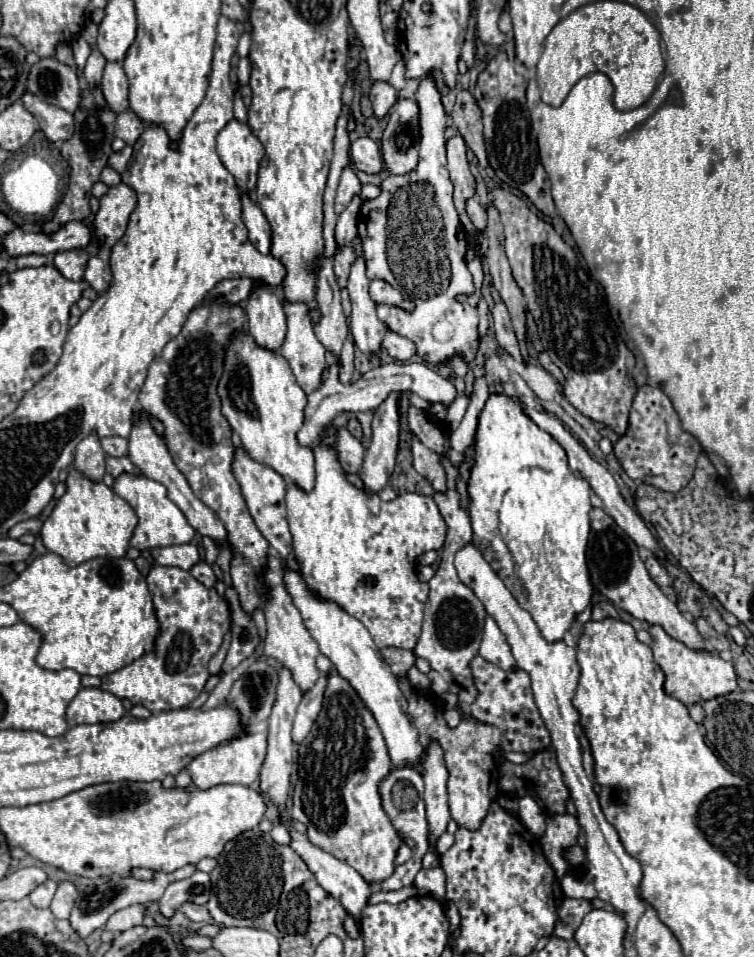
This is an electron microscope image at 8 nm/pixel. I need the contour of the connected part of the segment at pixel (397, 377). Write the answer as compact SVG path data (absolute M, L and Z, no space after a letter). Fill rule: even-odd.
M389 363L389 365L379 365L377 369L367 371L363 377L359 377L355 383L343 385L337 377L337 367L329 367L329 375L325 383L315 389L311 395L307 395L307 405L305 405L305 423L297 433L297 441L303 447L311 447L319 437L321 431L339 415L339 413L357 413L357 411L373 411L387 399L391 391L413 391L425 401L431 403L445 403L449 405L455 397L457 391L451 385L451 381L443 379L435 369L429 369L425 363Z

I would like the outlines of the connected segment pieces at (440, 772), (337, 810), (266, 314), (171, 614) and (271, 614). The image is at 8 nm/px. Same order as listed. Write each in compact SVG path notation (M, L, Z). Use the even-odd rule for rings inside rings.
M431 743L429 751L427 751L423 779L425 779L425 795L423 795L423 799L425 799L425 805L427 805L427 823L429 823L429 849L437 855L435 841L447 831L447 823L451 821L449 805L447 805L447 769L443 767L443 751L441 751L439 743Z
M331 669L327 673L323 709L305 741L299 745L299 781L295 785L293 807L289 815L307 827L307 837L311 843L323 847L323 851L335 855L337 859L347 861L369 883L381 883L393 873L395 853L401 845L397 831L391 827L391 821L381 807L377 789L379 779L383 779L383 775L389 771L391 759L375 717L365 707L357 691L349 685L349 681Z
M255 283L245 311L249 317L249 335L253 335L261 347L277 351L287 333L285 311L277 289L267 283Z
M153 567L147 585L161 625L155 645L131 665L105 675L101 687L119 699L147 707L151 713L163 713L189 705L203 691L203 683L209 679L207 663L219 651L219 639L223 643L225 633L231 629L231 609L227 599L213 587L205 587L179 567Z
M269 557L267 563L267 605L265 605L265 617L267 617L267 639L265 639L265 655L273 657L281 663L281 667L289 669L293 675L293 681L299 685L303 693L307 693L315 681L319 679L319 671L315 667L315 659L319 655L319 647L315 639L309 635L307 627L303 625L303 619L297 611L297 607L291 603L291 597L283 585L283 565L277 557Z

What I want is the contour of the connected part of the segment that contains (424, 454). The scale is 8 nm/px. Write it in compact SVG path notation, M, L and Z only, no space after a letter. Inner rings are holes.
M413 441L411 451L413 451L413 467L417 469L417 473L427 477L433 489L443 491L445 479L443 479L443 467L439 467L439 455L427 451L427 447L423 447L423 443L419 441Z

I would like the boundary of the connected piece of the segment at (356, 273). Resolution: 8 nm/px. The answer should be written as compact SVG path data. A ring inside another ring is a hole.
M359 237L353 241L353 247L357 253L357 261L351 267L351 275L347 283L347 291L353 305L353 311L349 317L349 331L353 335L355 345L365 355L373 355L373 353L379 353L381 349L381 341L387 333L387 325L379 321L375 313L375 303L369 297L369 279L365 275L365 261L361 255Z

